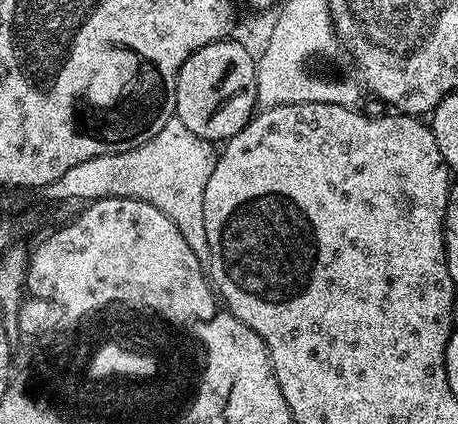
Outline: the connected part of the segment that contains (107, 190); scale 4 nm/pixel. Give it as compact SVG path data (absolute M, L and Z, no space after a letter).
M175 116L160 128L160 132L156 132L156 136L152 136L152 140L128 152L92 156L92 160L75 164L64 172L64 176L52 180L52 184L41 186L40 194L50 202L85 203L100 198L135 198L147 202L152 204L152 208L160 208L160 212L180 228L180 236L184 236L196 257L206 260L210 253L204 229L204 188L208 185L208 176L212 176L212 168L216 168L218 155L215 143L184 128L182 121Z

